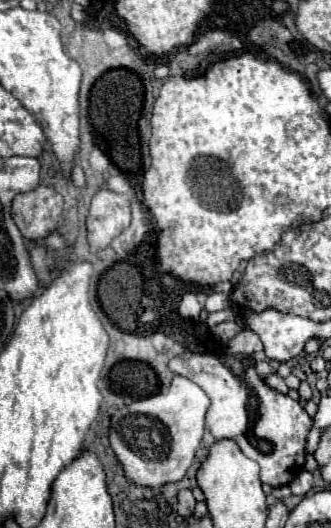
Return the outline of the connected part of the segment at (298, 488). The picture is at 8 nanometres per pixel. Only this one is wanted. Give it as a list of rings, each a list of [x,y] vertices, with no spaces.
[[[301,470],[301,474],[297,474],[297,478],[289,484],[291,494],[295,496],[305,496],[313,486],[313,476],[307,470]]]

